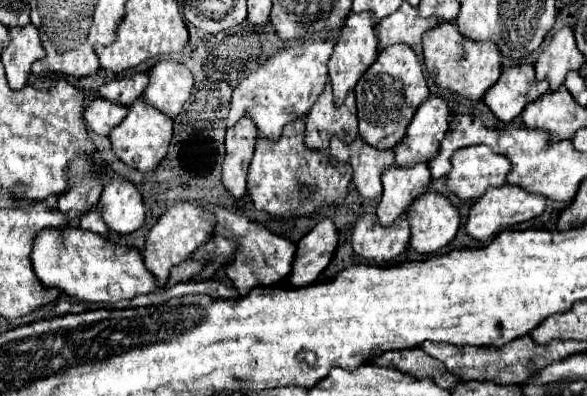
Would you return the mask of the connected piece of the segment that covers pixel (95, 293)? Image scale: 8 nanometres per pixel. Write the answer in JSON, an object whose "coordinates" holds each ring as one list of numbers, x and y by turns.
{"coordinates":[[66,227,64,231,40,231,32,247,32,265,34,273,38,273,36,277,42,279,42,285,58,287,66,295,86,303,114,307,122,299,132,299,136,295,160,291,156,287,154,275,144,267,138,249,114,245,92,231,82,231,76,227]]}

